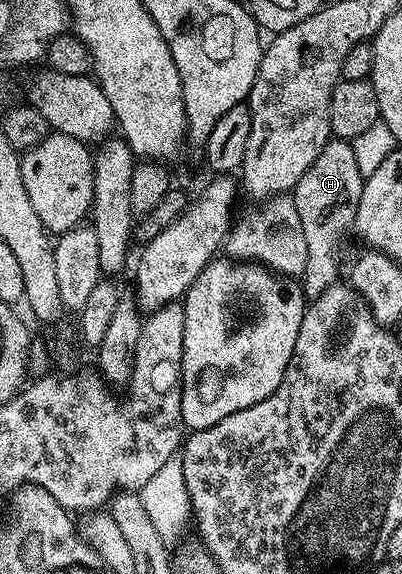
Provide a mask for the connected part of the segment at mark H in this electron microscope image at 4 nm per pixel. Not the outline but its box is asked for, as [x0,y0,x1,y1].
[291,140,366,299]

